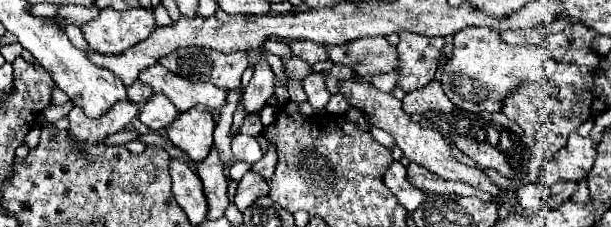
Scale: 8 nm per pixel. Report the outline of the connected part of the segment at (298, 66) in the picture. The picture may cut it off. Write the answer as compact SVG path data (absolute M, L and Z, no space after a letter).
M292 57L288 61L284 61L284 67L286 67L286 73L288 73L288 79L304 79L310 71L310 65L298 57Z

